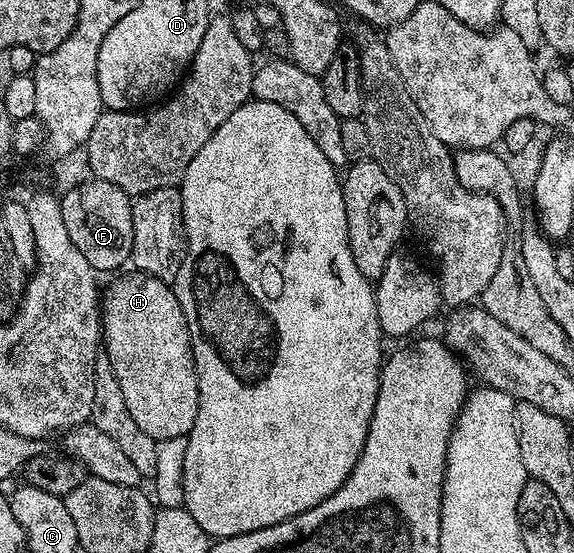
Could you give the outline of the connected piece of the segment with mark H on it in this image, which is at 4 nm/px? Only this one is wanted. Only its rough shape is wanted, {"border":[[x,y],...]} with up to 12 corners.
{"border":[[124,272],[101,345],[137,427],[186,437],[199,380],[179,296]]}

